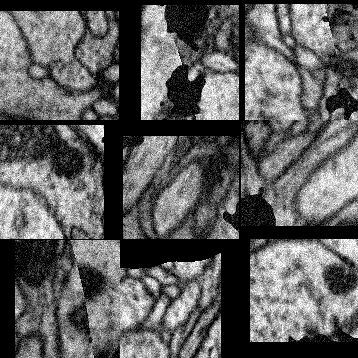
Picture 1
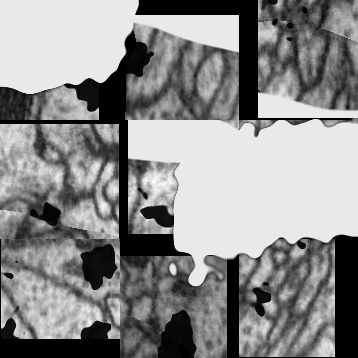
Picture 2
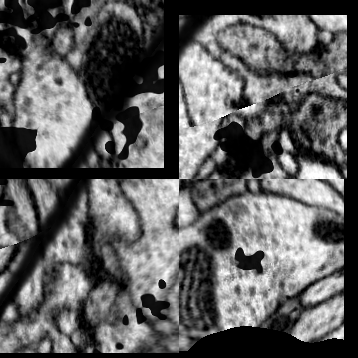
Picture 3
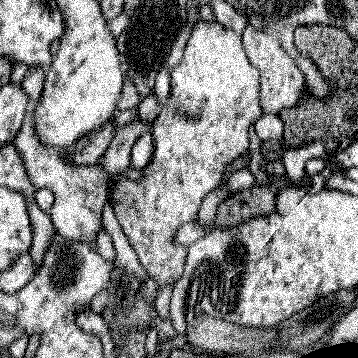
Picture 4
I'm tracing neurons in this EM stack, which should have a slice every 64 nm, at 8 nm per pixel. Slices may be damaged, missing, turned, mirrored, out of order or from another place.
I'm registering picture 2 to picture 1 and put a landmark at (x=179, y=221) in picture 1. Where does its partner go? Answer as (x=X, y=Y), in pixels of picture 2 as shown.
(x=220, y=95)

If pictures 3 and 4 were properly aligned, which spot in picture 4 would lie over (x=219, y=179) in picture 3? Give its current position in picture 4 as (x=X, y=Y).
(x=246, y=198)

